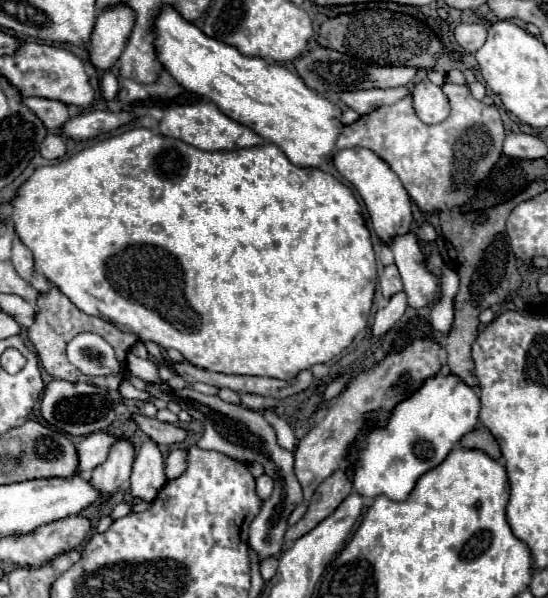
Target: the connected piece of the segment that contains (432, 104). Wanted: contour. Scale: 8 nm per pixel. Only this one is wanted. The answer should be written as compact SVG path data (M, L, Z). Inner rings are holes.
M419 80L413 90L413 108L425 124L439 124L449 114L449 100L431 80Z

